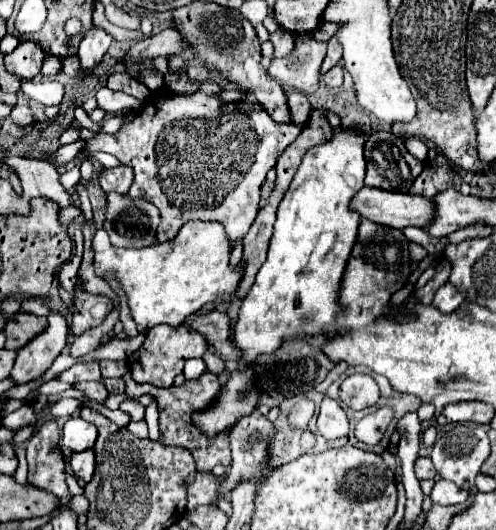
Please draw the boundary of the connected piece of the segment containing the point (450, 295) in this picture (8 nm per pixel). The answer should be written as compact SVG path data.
M446 282L438 288L436 296L434 296L434 306L440 308L442 312L454 312L462 302L466 300L466 292L454 288L454 284Z

